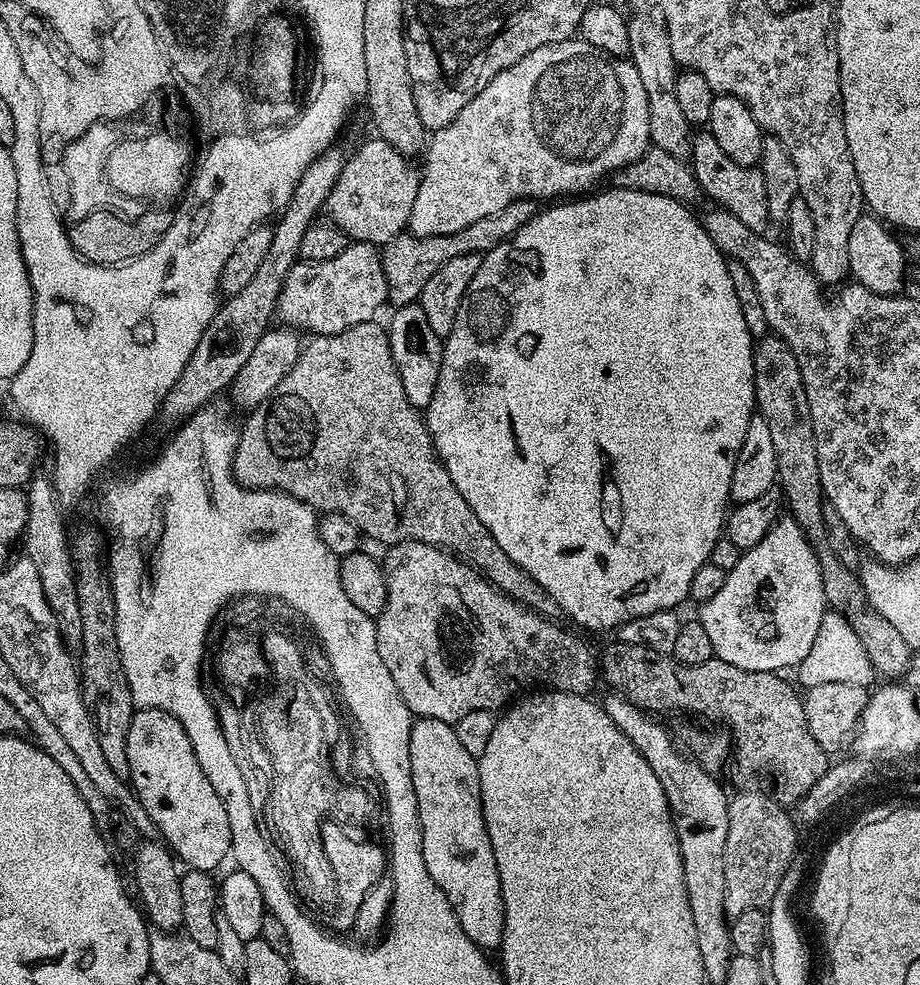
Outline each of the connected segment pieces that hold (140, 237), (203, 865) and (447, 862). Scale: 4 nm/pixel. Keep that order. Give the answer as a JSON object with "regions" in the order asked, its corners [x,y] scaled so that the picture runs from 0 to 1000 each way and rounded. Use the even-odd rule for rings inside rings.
{"regions":[[[[162,210],[154,218],[145,221],[123,215],[120,211],[100,214],[93,222],[82,224],[75,232],[77,248],[96,267],[112,268],[114,271],[138,267],[165,254],[188,227],[188,214],[172,211],[175,210]]],[[[175,719],[145,722],[141,741],[137,745],[137,770],[141,770],[139,792],[142,801],[166,832],[177,856],[186,862],[192,874],[200,876],[201,873],[205,882],[234,886],[234,881],[243,872],[247,874],[252,864],[250,830],[246,830],[246,818],[241,810],[237,810],[237,802],[233,802],[233,798],[228,798],[228,790],[220,786],[220,778],[215,778],[215,770],[211,770],[211,757],[207,757],[207,749],[202,749],[198,733]]],[[[453,730],[446,741],[446,786],[452,807],[452,821],[459,847],[459,871],[467,891],[485,908],[507,952],[521,962],[539,964],[548,947],[548,917],[541,891],[541,879],[528,843],[526,823],[522,813],[522,777],[518,769],[502,758],[492,736],[479,731]]]]}

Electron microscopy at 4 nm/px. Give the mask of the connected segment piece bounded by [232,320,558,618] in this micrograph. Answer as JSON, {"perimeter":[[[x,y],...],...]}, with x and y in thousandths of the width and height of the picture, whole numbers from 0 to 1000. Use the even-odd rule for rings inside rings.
{"perimeter":[[[399,325],[389,331],[380,331],[380,335],[372,335],[367,339],[339,341],[336,346],[336,349],[334,346],[327,352],[324,368],[320,368],[315,380],[311,380],[311,384],[307,384],[307,388],[302,388],[302,392],[298,392],[295,400],[279,414],[273,415],[266,421],[270,423],[266,424],[265,431],[263,429],[260,431],[261,444],[252,466],[252,484],[264,495],[295,495],[301,499],[315,502],[333,514],[337,514],[339,519],[345,522],[350,520],[376,522],[376,526],[380,526],[380,530],[385,530],[385,534],[391,541],[399,547],[401,544],[402,547],[410,548],[411,551],[417,552],[416,554],[436,552],[442,548],[453,548],[471,552],[474,556],[484,557],[492,564],[500,565],[504,572],[512,573],[526,588],[533,590],[541,600],[549,601],[555,609],[562,609],[564,613],[571,613],[573,617],[579,617],[582,621],[590,621],[597,627],[603,626],[607,618],[603,611],[593,603],[593,599],[589,599],[589,595],[585,595],[585,591],[580,591],[580,587],[576,587],[576,583],[572,583],[572,579],[564,577],[552,565],[550,558],[546,558],[546,554],[541,554],[541,550],[537,550],[537,542],[533,542],[533,538],[528,538],[528,534],[524,534],[524,530],[520,530],[520,522],[515,522],[515,518],[511,518],[507,506],[502,506],[502,502],[498,502],[498,493],[493,493],[493,489],[489,489],[489,481],[483,475],[478,464],[475,463],[473,455],[470,454],[470,442],[465,440],[462,423],[441,404],[441,396],[437,392],[433,372],[428,372],[421,332],[409,325]]]}

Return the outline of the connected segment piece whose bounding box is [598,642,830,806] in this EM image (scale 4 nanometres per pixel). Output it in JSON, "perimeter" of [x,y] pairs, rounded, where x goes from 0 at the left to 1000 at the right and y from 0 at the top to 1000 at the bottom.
{"perimeter":[[[665,652],[657,658],[657,663],[651,663],[650,666],[650,682],[654,687],[655,693],[657,690],[662,694],[664,702],[666,704],[678,707],[680,710],[690,715],[692,719],[698,719],[703,721],[709,725],[717,725],[713,723],[753,723],[754,726],[761,727],[765,723],[765,727],[770,731],[791,731],[790,738],[793,740],[793,750],[798,760],[798,776],[800,772],[800,780],[809,788],[817,788],[821,784],[830,784],[835,783],[837,787],[843,791],[843,801],[841,801],[842,807],[846,809],[849,816],[853,818],[861,818],[875,808],[875,806],[886,801],[889,797],[890,791],[893,790],[896,786],[902,780],[902,768],[901,764],[897,763],[893,757],[889,757],[889,753],[880,745],[878,740],[878,734],[874,728],[874,713],[871,707],[871,704],[866,702],[860,693],[855,694],[851,689],[853,688],[847,682],[821,682],[820,680],[802,680],[802,676],[793,676],[793,672],[785,672],[777,668],[763,672],[759,676],[746,676],[741,672],[737,672],[729,665],[724,663],[715,663],[713,660],[703,659],[702,656],[693,655],[680,655],[673,652]]]}

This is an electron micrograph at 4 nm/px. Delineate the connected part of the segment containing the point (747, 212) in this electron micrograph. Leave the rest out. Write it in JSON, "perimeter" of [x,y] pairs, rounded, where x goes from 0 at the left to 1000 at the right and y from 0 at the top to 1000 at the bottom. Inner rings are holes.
{"perimeter":[[[761,132],[761,134],[751,139],[750,142],[750,170],[752,176],[757,179],[757,183],[761,187],[761,194],[766,200],[771,199],[775,204],[775,208],[782,209],[788,215],[798,217],[798,221],[802,221],[802,225],[807,225],[807,229],[812,229],[814,234],[821,236],[834,237],[836,235],[837,220],[835,218],[835,210],[833,209],[833,185],[828,185],[828,177],[825,170],[802,169],[802,164],[798,164],[785,153],[785,148],[780,148],[780,144],[776,144],[773,134]]]}

